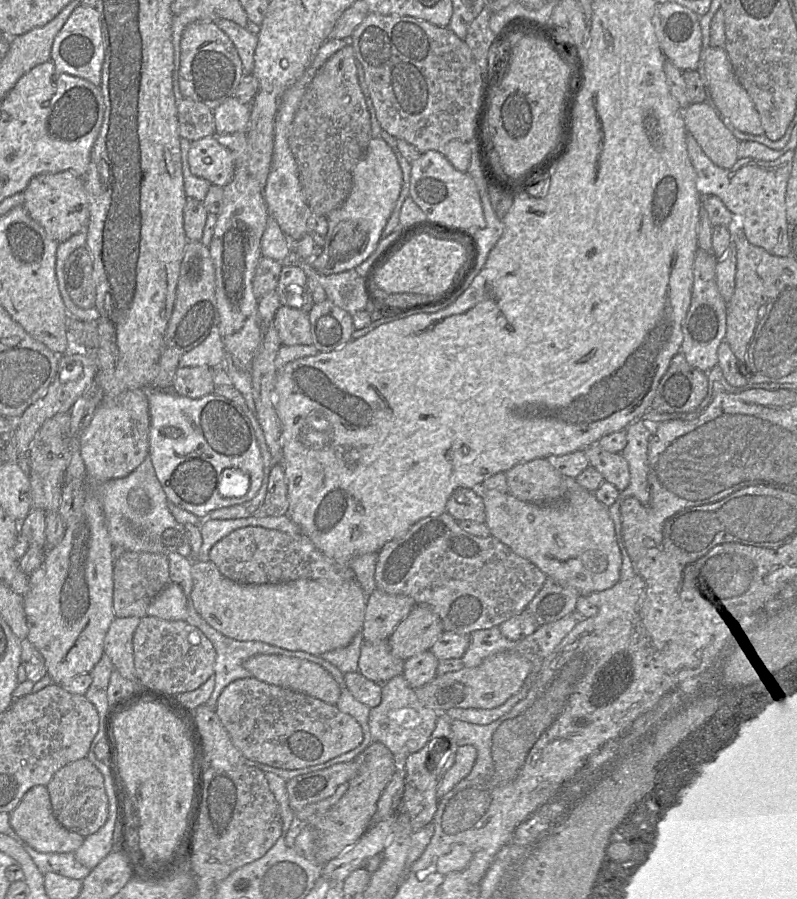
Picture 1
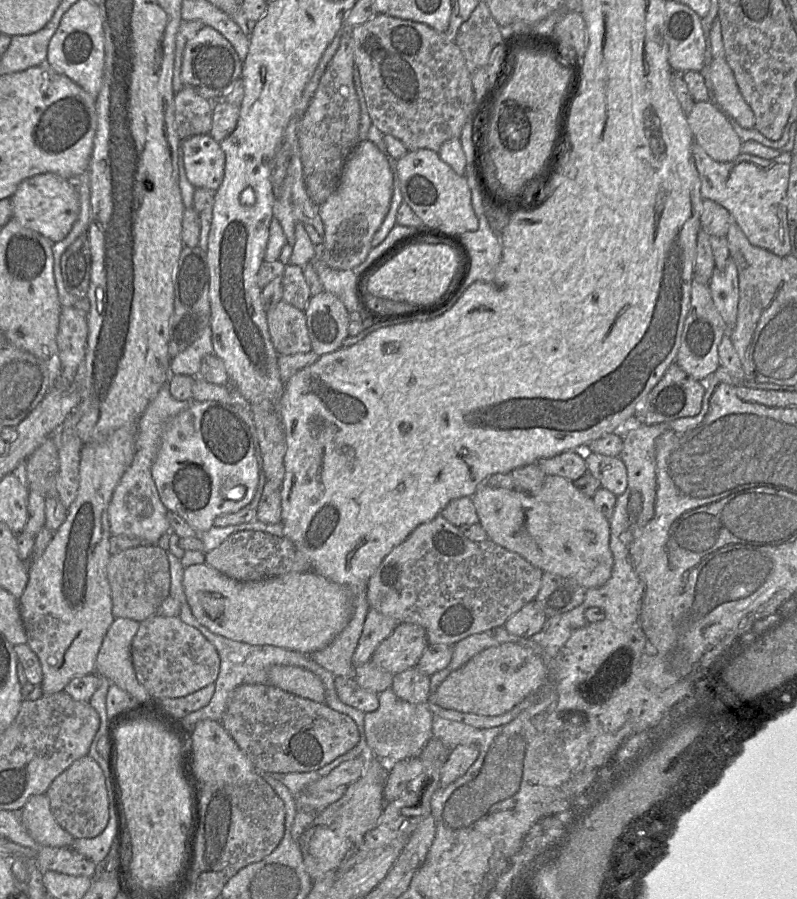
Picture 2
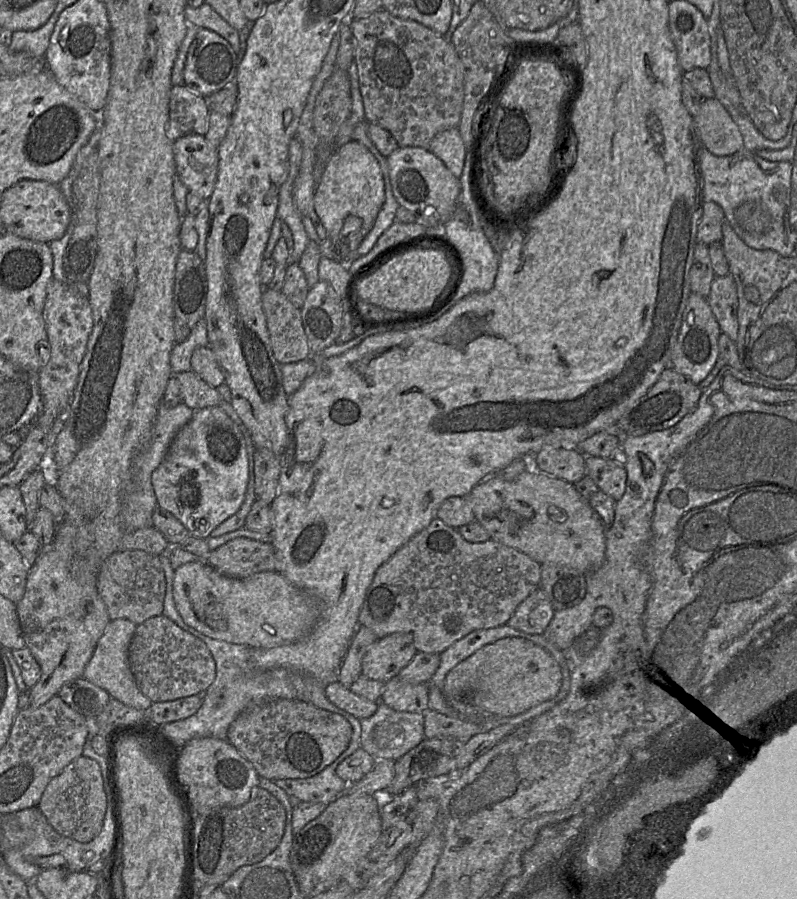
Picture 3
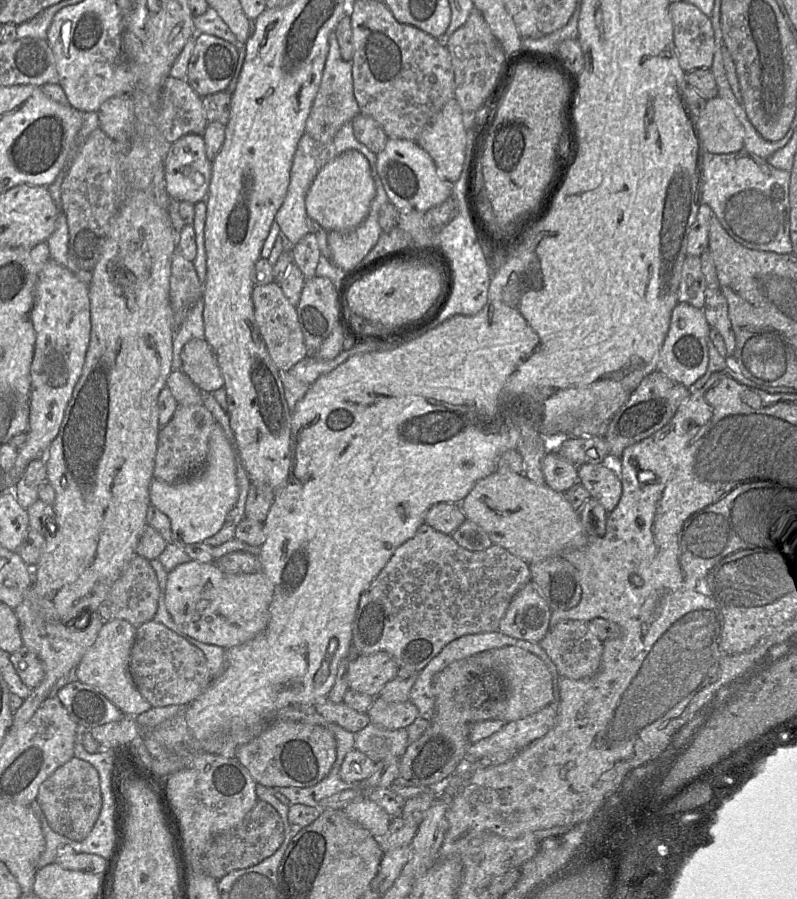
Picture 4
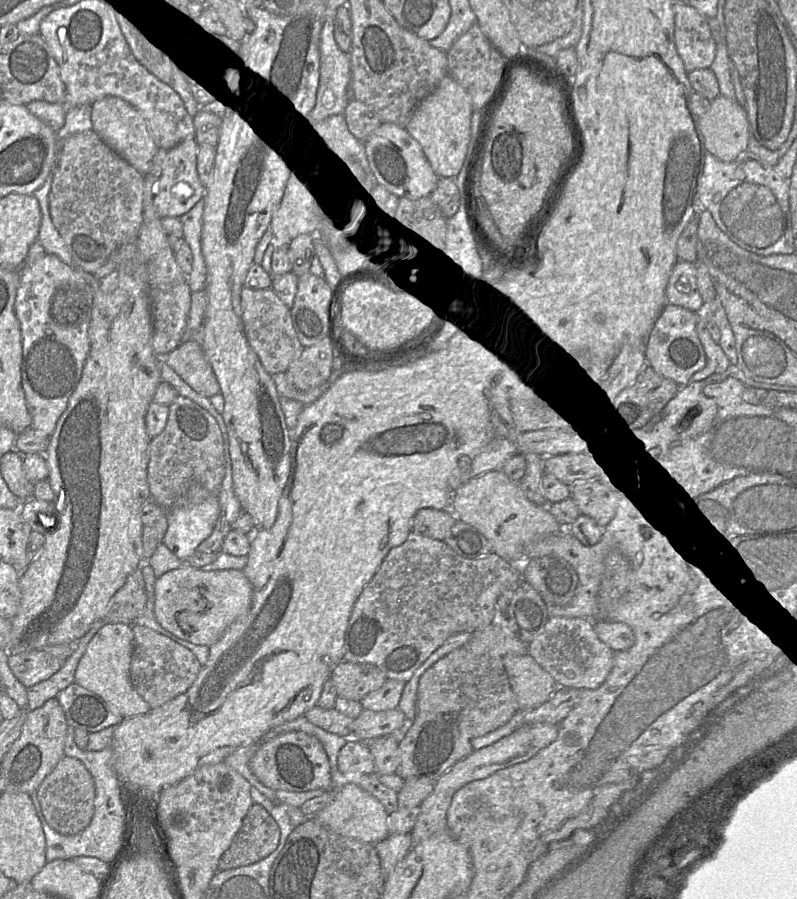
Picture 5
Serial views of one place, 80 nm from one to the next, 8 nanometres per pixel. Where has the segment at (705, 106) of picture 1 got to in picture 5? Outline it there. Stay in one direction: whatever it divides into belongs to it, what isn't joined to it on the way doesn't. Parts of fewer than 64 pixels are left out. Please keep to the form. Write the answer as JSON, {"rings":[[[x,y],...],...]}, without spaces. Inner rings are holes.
{"rings":[[[722,95],[710,101],[709,110],[696,119],[697,127],[702,135],[706,151],[723,162],[732,162],[747,150],[750,127],[746,111],[736,100]]]}

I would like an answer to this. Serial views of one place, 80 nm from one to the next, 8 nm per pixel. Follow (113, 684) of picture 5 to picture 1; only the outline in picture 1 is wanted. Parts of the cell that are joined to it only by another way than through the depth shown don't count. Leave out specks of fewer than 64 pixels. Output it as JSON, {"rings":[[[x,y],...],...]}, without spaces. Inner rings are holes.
{"rings":[[[115,617],[104,639],[104,654],[124,678],[139,683],[133,654],[133,637],[139,625],[138,617]]]}

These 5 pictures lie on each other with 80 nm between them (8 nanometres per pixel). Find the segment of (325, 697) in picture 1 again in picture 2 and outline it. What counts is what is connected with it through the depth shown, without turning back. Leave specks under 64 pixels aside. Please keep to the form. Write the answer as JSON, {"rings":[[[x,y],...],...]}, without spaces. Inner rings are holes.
{"rings":[[[272,666],[268,671],[268,684],[314,702],[325,702],[325,688],[321,679],[301,667]]]}

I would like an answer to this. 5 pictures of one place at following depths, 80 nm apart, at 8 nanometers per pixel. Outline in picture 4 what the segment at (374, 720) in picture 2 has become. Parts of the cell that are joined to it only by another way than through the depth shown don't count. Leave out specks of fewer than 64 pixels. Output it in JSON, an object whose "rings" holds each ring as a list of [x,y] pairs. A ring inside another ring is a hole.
{"rings":[[[369,723],[354,733],[354,742],[356,749],[378,762],[385,757],[400,758],[410,740],[406,728],[389,730]]]}

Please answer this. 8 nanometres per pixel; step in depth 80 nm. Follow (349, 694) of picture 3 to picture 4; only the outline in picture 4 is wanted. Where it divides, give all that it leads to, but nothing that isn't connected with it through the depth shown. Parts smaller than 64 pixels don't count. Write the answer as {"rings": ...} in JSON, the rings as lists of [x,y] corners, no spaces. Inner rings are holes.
{"rings":[[[327,697],[320,698],[320,703],[315,708],[317,713],[328,722],[337,724],[352,733],[359,732],[370,723],[366,713],[357,712],[343,702],[333,703]]]}

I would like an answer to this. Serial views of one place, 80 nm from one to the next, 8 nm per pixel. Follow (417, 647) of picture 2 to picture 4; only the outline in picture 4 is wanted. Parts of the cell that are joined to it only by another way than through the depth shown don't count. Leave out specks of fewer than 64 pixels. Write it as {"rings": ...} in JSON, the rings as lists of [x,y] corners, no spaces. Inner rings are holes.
{"rings":[[[387,652],[358,656],[347,670],[349,689],[376,697],[398,673],[398,665]]]}

